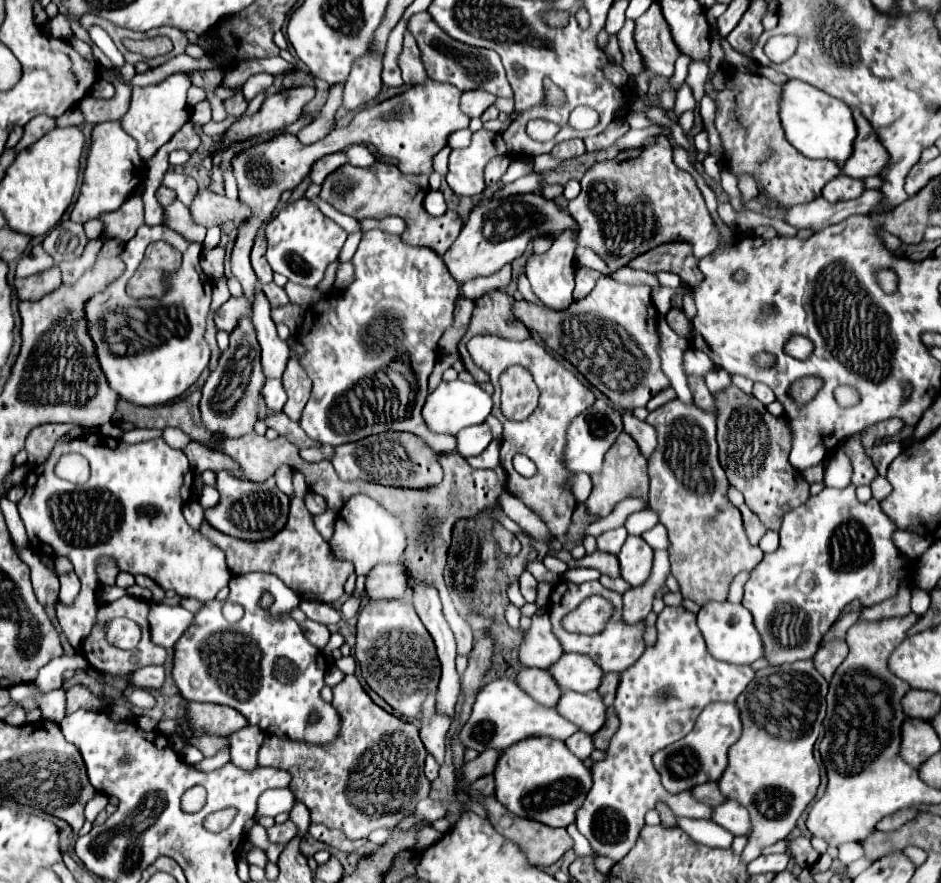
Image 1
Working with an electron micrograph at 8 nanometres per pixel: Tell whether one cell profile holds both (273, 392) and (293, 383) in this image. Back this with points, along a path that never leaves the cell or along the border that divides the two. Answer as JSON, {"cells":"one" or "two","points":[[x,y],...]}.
{"cells":"two","points":[[281,379],[282,386],[284,387],[284,390],[287,394],[287,402],[285,403],[283,411]]}

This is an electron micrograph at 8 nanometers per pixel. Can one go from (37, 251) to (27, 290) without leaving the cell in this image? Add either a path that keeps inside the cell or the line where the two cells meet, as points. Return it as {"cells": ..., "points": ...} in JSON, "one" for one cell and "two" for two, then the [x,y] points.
{"cells":"two","points":[[16,278],[27,278],[33,276],[34,274],[39,274],[40,272],[44,272],[44,270],[53,268],[56,264]]}

